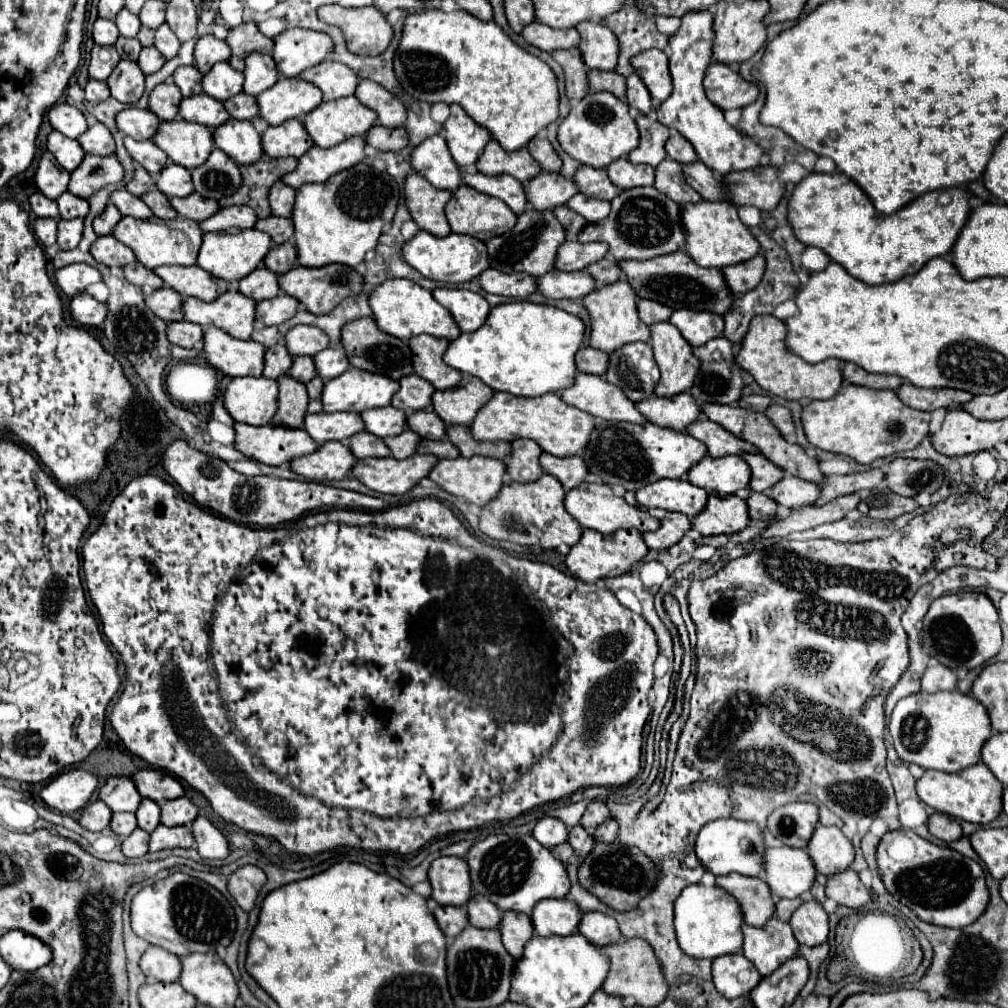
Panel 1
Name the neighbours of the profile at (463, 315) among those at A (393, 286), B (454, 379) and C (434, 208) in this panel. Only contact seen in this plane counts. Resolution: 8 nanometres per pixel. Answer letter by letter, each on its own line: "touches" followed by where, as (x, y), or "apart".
A: touches (448, 310)
B: apart
C: apart

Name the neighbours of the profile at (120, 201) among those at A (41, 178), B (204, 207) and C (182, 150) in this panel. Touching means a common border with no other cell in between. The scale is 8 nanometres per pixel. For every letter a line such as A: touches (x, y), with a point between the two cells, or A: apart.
A: apart
B: apart
C: apart

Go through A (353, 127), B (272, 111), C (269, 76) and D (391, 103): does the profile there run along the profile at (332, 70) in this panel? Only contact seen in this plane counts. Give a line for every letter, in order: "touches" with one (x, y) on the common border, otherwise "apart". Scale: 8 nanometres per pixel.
A: touches (338, 97)
B: touches (314, 84)
C: apart
D: touches (357, 86)

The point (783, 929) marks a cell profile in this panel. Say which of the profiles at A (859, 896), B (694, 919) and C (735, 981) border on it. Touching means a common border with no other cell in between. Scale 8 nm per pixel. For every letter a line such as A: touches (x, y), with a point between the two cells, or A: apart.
A: apart
B: touches (742, 936)
C: touches (750, 963)

